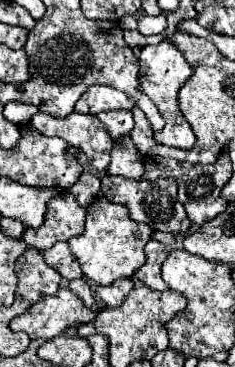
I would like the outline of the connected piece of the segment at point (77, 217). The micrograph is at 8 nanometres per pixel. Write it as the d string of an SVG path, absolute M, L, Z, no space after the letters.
M63 193L55 195L51 203L47 203L47 219L43 227L23 231L23 241L27 247L35 247L39 251L51 249L57 241L69 241L71 237L83 231L85 209L77 203L75 195Z

